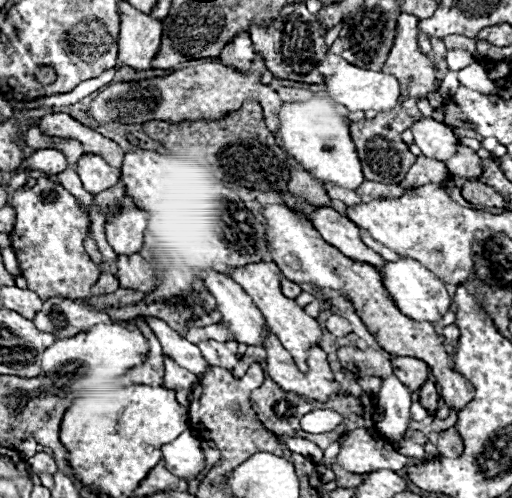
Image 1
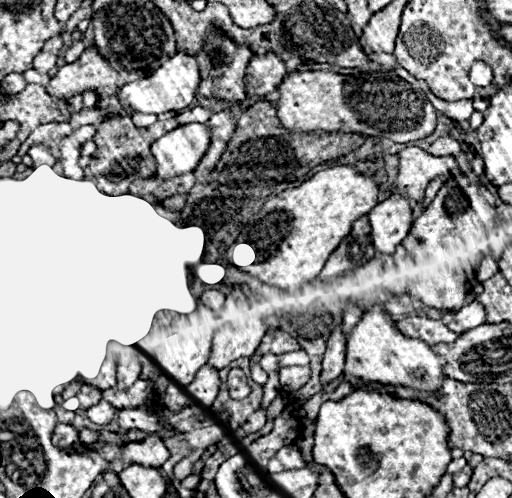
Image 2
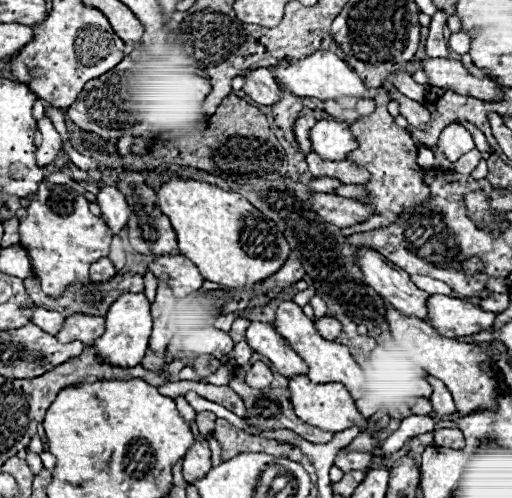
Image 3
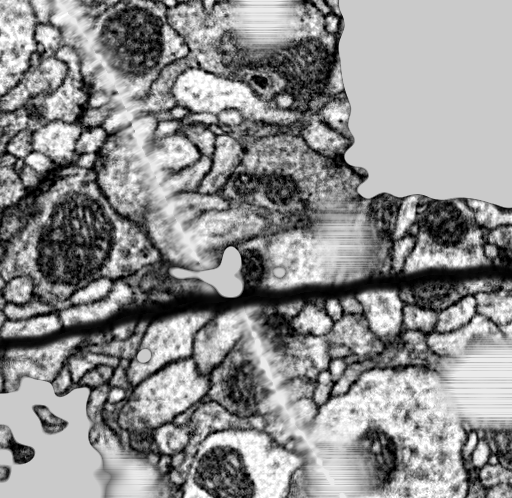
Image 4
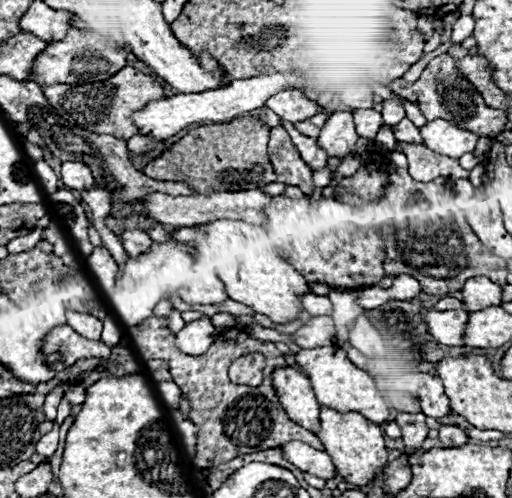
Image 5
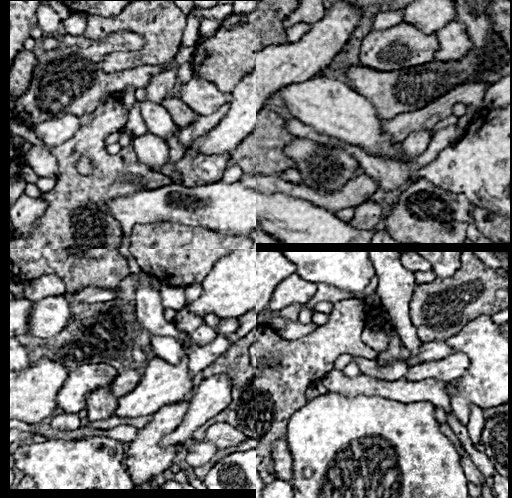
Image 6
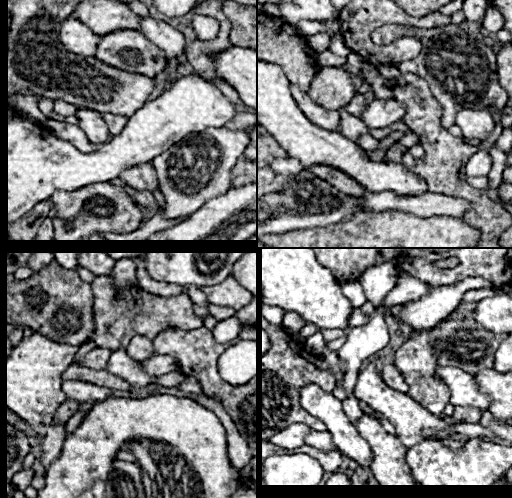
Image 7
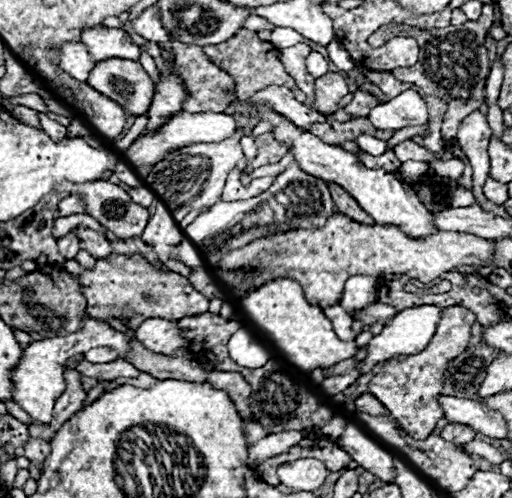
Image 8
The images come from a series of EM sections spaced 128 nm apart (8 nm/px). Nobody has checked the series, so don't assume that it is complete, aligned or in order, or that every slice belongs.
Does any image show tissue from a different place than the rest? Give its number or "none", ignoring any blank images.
none

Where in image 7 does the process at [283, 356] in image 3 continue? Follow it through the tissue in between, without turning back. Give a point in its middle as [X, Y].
[322, 406]

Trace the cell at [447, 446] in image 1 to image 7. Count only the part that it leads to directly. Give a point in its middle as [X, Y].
[461, 415]

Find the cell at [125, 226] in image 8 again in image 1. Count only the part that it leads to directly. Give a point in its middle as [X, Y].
[49, 236]

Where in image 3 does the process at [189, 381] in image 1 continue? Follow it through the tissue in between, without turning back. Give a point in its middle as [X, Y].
[165, 326]

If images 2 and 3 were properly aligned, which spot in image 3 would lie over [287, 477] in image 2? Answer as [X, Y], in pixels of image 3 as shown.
[206, 464]

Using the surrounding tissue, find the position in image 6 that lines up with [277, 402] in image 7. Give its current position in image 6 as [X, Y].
[250, 405]

